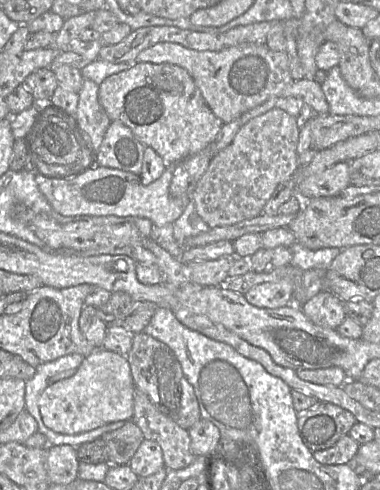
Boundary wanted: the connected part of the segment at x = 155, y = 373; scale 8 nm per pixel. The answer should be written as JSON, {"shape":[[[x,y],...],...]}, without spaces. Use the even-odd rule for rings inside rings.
{"shape":[[[145,332],[132,336],[132,348],[126,356],[135,387],[145,393],[153,405],[185,430],[201,419],[199,404],[193,386],[185,377],[174,352],[163,342]]]}

